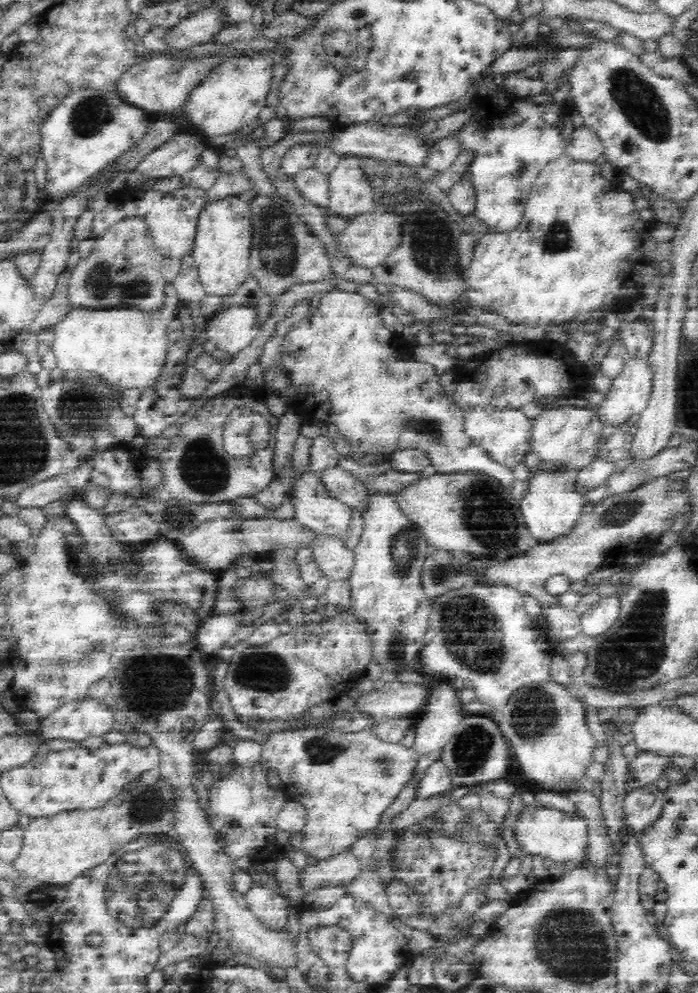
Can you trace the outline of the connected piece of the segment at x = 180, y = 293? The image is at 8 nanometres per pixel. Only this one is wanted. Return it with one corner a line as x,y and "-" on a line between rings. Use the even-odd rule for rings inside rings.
191,256
181,261
180,274
171,286
178,300
184,300
186,304
200,306
204,302
204,298
210,295
200,277
197,263

